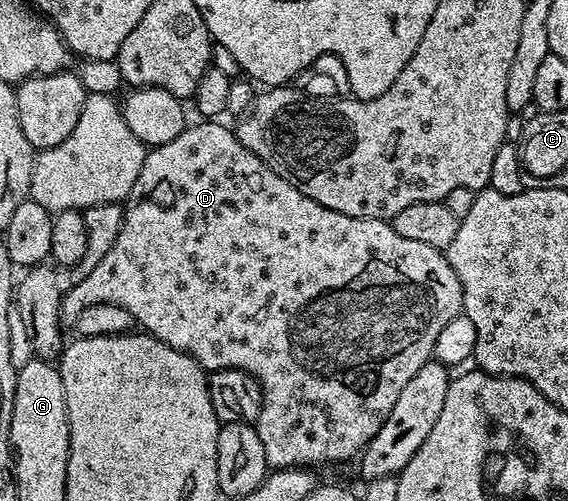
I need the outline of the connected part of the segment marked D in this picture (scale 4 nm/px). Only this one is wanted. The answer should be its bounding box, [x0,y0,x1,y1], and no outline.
[60,122,464,470]

